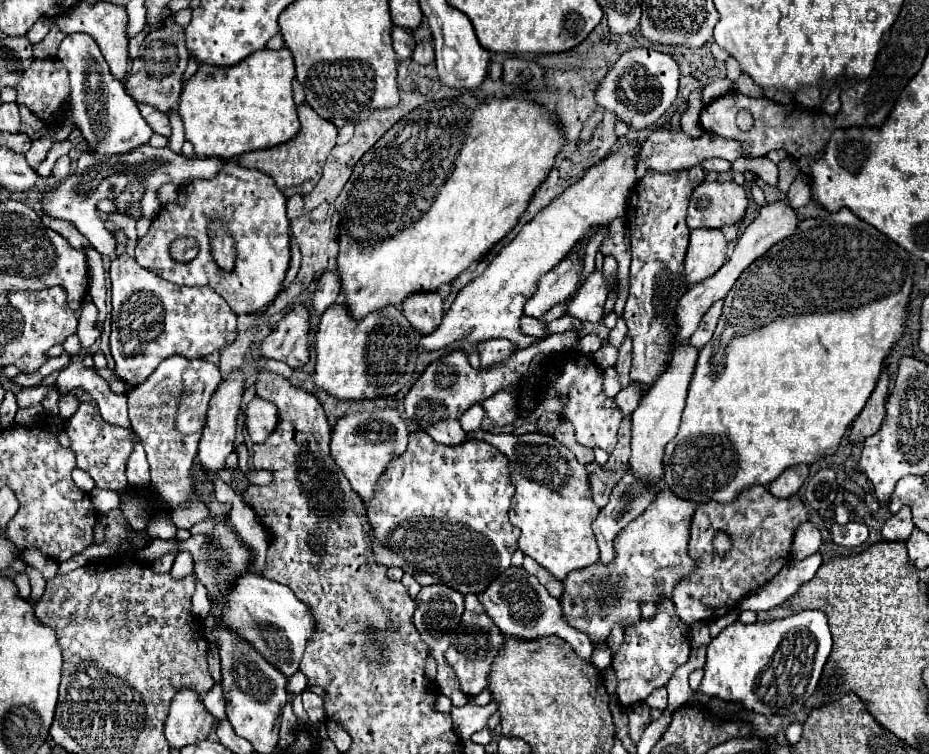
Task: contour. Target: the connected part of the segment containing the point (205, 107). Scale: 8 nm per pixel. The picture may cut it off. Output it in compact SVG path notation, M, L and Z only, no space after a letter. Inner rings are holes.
M287 48L281 50L259 50L247 56L243 62L229 68L213 68L201 66L193 78L183 86L183 94L179 100L179 114L185 124L185 136L195 146L195 154L199 158L221 158L231 160L245 152L273 148L285 144L299 132L297 106L293 102L293 82L295 66L293 56Z

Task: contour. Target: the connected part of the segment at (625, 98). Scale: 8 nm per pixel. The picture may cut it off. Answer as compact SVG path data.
M633 48L625 52L597 90L597 102L617 114L619 120L627 122L635 130L645 130L655 124L677 98L679 66L663 52L651 48Z

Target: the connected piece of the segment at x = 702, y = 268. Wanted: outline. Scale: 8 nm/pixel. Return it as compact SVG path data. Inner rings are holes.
M719 228L691 230L691 242L685 258L687 284L697 284L713 276L727 260L727 240Z

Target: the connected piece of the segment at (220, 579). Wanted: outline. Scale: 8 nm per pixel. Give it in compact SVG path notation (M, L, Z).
M227 520L219 522L213 530L211 536L191 536L185 542L177 544L177 550L187 550L193 556L195 562L195 576L197 580L207 588L207 596L209 598L217 598L215 592L221 590L225 592L227 588L231 588L231 584L249 570L251 566L251 550L247 548L247 544L241 540L241 536L229 526Z

